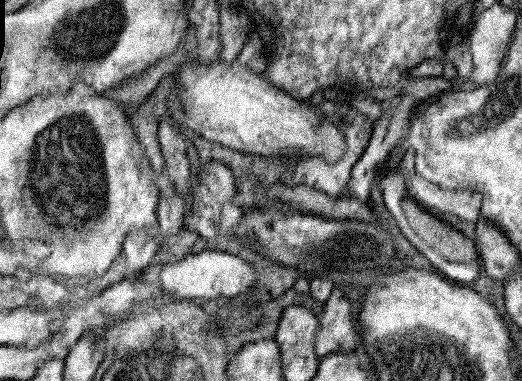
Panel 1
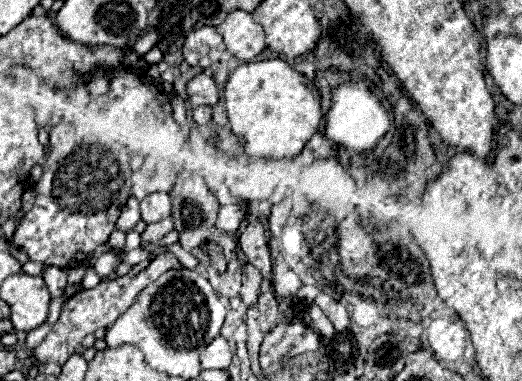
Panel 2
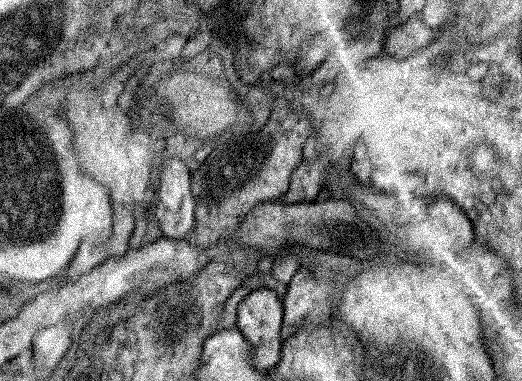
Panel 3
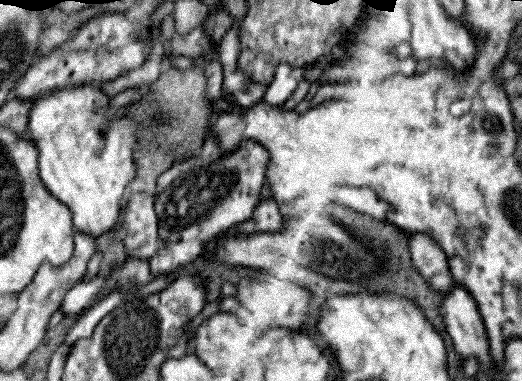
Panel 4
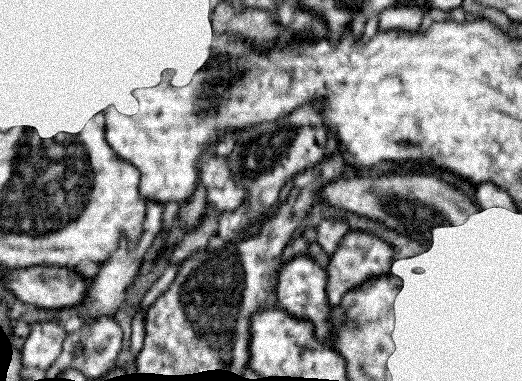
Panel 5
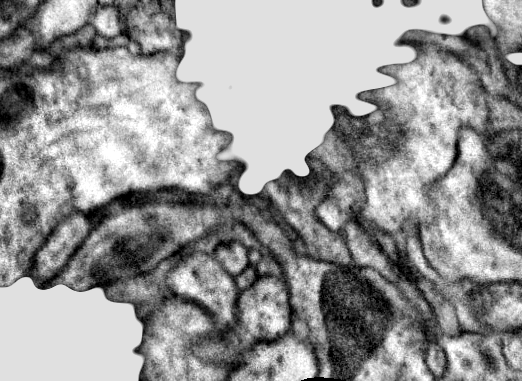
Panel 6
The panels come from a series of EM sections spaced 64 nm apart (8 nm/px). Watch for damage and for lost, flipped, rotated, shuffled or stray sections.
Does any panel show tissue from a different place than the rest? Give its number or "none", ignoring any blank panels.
2

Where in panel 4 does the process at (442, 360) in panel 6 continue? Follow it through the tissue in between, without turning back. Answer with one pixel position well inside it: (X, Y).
(56, 369)

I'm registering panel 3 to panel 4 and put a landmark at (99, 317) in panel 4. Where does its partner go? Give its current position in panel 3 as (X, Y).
(140, 298)

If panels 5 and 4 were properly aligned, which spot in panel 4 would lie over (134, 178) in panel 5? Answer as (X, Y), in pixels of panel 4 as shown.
(61, 218)

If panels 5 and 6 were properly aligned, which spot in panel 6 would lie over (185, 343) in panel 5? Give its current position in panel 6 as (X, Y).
(382, 361)

